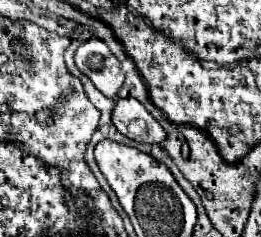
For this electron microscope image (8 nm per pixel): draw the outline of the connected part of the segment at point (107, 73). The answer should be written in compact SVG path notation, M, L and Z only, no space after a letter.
M99 39L85 41L75 53L77 69L87 75L93 85L107 97L115 97L123 85L125 73L119 59L109 51L109 47Z

